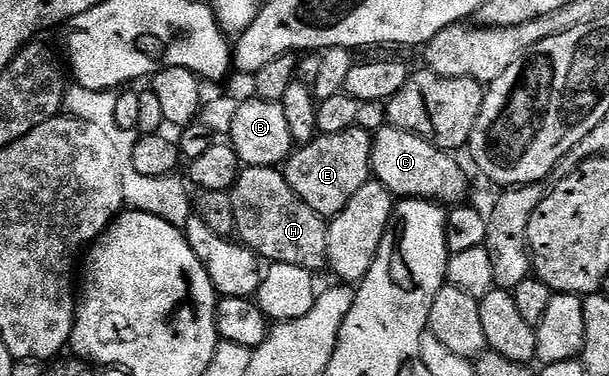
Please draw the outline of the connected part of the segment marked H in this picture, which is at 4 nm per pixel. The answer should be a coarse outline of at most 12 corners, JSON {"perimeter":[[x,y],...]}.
{"perimeter":[[243,166],[238,241],[264,263],[318,272],[327,228],[282,169]]}

